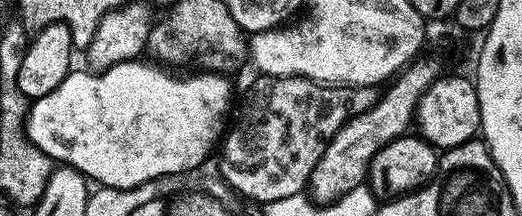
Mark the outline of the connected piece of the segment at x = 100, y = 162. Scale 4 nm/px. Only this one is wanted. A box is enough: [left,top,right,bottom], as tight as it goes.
[28,61,232,189]

